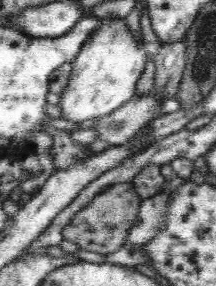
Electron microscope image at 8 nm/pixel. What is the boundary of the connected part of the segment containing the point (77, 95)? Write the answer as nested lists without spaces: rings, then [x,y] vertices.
[[[106,18],[102,26],[96,27],[96,34],[91,32],[90,38],[83,43],[82,50],[71,62],[70,78],[58,104],[62,110],[62,119],[81,123],[118,110],[136,93],[136,82],[142,78],[148,66],[146,56],[148,52],[138,48],[134,36],[128,34],[124,20]]]

